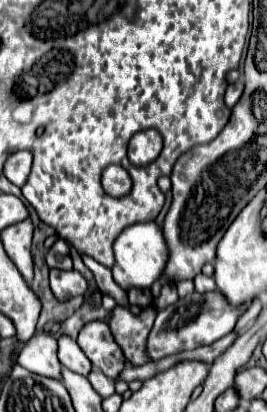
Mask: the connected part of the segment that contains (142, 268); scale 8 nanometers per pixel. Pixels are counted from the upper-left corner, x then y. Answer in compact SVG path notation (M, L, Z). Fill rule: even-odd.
M141 222L141 224L131 224L125 230L119 232L113 244L115 252L115 266L113 266L113 280L117 286L123 290L129 288L141 288L149 290L153 282L163 274L163 268L169 260L169 248L163 238L161 228L155 222Z

